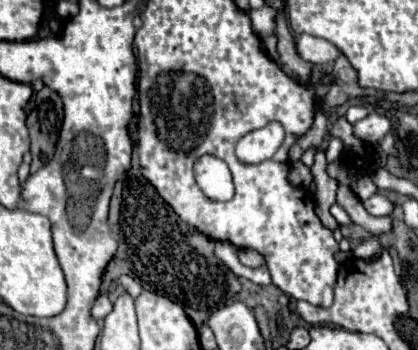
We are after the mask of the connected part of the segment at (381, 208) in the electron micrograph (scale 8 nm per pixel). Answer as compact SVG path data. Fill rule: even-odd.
M374 194L372 198L368 198L364 202L364 208L368 210L368 214L372 216L392 216L394 210L394 202L390 198L386 198L384 194Z

